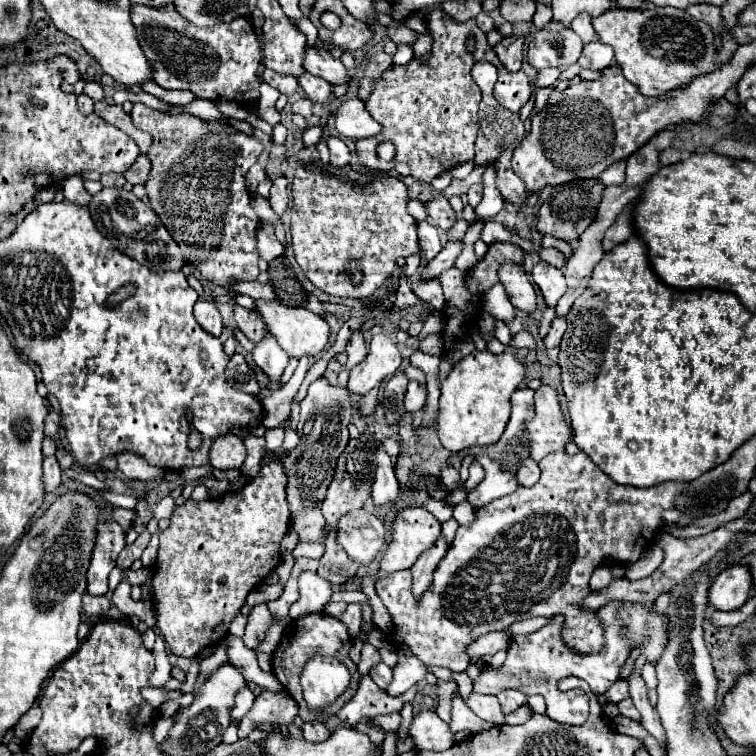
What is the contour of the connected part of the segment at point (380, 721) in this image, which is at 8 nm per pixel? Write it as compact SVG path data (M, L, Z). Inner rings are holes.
M389 713L389 715L377 715L373 719L369 719L371 725L377 725L379 729L383 729L383 733L397 733L399 725L401 725L401 713Z

